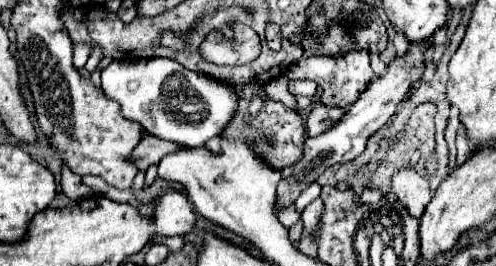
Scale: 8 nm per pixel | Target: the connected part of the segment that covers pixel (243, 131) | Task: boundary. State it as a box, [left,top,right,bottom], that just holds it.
[222,84,306,170]

